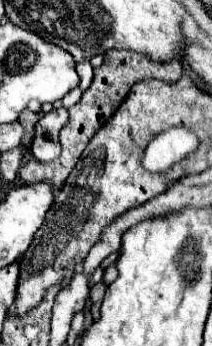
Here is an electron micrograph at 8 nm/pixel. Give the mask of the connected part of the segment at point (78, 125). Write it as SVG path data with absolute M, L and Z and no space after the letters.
M107 51L105 53L105 61L99 69L95 69L95 77L91 87L83 93L81 101L75 103L73 107L69 107L69 121L67 125L61 129L61 155L49 163L41 163L41 161L27 161L21 171L19 177L29 183L35 185L37 181L49 179L53 181L53 189L59 189L65 179L69 177L71 169L75 167L77 159L81 157L83 149L87 147L87 143L91 141L91 137L105 125L105 121L111 119L111 115L119 109L119 105L127 99L131 87L137 81L143 79L161 79L161 81L175 81L175 77L179 79L183 75L183 65L179 63L179 59L173 59L169 63L153 63L149 61L145 55L141 53L133 53L133 51Z

